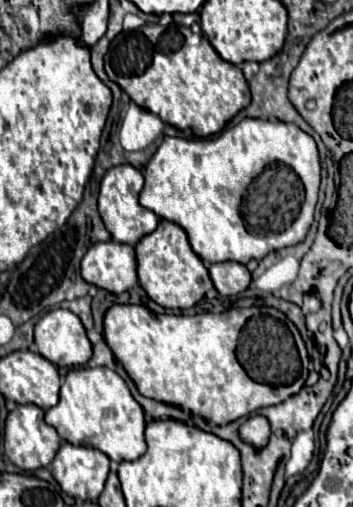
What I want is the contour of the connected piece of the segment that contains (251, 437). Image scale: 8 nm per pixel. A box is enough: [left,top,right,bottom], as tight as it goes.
[240,415,270,449]

